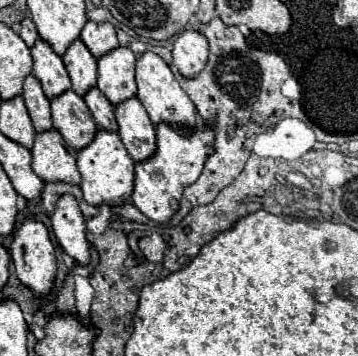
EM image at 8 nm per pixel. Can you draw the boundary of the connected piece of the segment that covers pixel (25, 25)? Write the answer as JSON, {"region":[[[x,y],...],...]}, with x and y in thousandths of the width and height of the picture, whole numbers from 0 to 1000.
{"region":[[[67,51],[61,62],[56,62],[56,79],[50,79],[56,90],[56,107],[89,135],[95,129],[95,118],[106,112],[106,84],[101,84],[101,73],[95,73],[95,62],[84,56],[84,51]]]}

